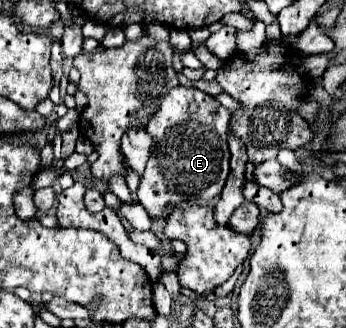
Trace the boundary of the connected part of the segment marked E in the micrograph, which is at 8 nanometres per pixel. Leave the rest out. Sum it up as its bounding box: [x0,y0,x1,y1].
[137,85,231,221]

